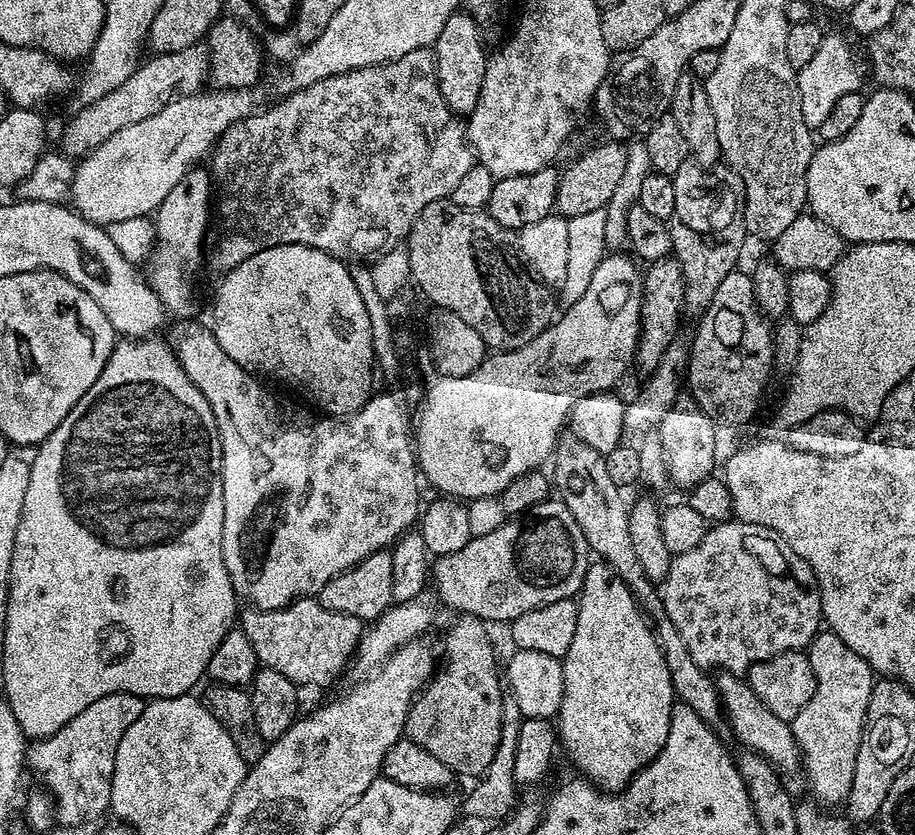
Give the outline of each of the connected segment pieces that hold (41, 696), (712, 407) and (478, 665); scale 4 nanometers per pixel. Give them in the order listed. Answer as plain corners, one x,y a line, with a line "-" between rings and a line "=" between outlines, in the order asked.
157,338
121,339
116,347
112,349
110,358
106,362
102,374
98,374
94,386
90,386
90,390
86,390
86,394
82,394
82,398
78,398
74,410
70,410
70,414
66,414
66,418
62,418
62,422
58,427
39,444
35,449
36,457
31,457
30,460
32,466
30,470
30,486
26,486
26,502
22,506
22,518
18,522
18,534
14,534
14,554
10,558
10,578
8,579
6,630
2,633
4,652
8,655
8,685
5,686
2,696
3,699
8,701
10,710
14,710
14,718
18,718
24,735
28,738
52,736
63,724
70,722
70,718
82,714
82,710
86,710
86,706
90,706
90,702
98,702
98,698
106,698
106,694
129,692
135,696
151,698
153,700
161,700
162,698
170,698
171,696
189,695
189,693
193,691
192,687
194,687
200,679
202,681
205,679
208,671
208,663
210,662
210,654
214,654
214,650
218,650
218,642
222,642
222,638
226,638
229,628
233,627
234,621
238,616
238,611
236,612
238,597
234,586
230,582
230,574
226,570
226,562
222,554
224,495
222,494
222,474
220,471
222,470
224,455
222,454
222,446
220,445
220,435
218,434
216,419
214,418
214,410
210,410
210,402
206,402
202,390
198,390
198,386
194,386
194,382
190,382
186,370
180,365
180,359
177,358
173,345
171,343
163,344
162,341
156,339
=
743,270
726,274
698,323
696,337
690,340
686,369
686,388
692,391
691,399
700,411
721,425
744,424
754,419
764,400
764,387
774,376
774,332
756,304
751,275
=
477,616
455,617
456,621
444,636
442,663
433,671
431,680
420,689
420,695
412,702
412,709
404,723
407,739
413,740
422,750
430,750
438,762
446,762
457,777
478,778
490,766
494,750
498,750
498,738
502,734
502,706
506,695
502,672
496,669
496,648
488,637
489,625

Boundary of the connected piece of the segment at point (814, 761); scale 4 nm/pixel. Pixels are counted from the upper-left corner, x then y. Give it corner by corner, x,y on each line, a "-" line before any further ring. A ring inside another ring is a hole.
827,630
812,639
806,655
814,670
816,689
814,698
790,722
792,733
800,747
802,773
808,779
811,799
824,806
843,805
854,782
854,762
858,762
858,746
862,746
864,724
868,721
874,673
842,638

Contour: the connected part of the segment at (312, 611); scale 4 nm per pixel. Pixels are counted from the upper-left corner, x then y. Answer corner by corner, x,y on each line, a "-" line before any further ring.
301,598
284,608
261,608
248,610
241,615
238,626
250,638
257,661
270,670
290,678
297,686
303,684
328,684
340,676
344,667
349,667
355,657
356,647
364,634
365,621
350,614
338,614
326,610
319,599

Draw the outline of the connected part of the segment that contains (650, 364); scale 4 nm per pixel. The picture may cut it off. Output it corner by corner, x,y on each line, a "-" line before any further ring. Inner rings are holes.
672,256
651,261
647,265
642,294
642,314
640,315
641,338
636,347
635,367
641,368
644,374
651,374
662,362
662,354
677,339
680,328
680,316
684,312
684,278
682,266

